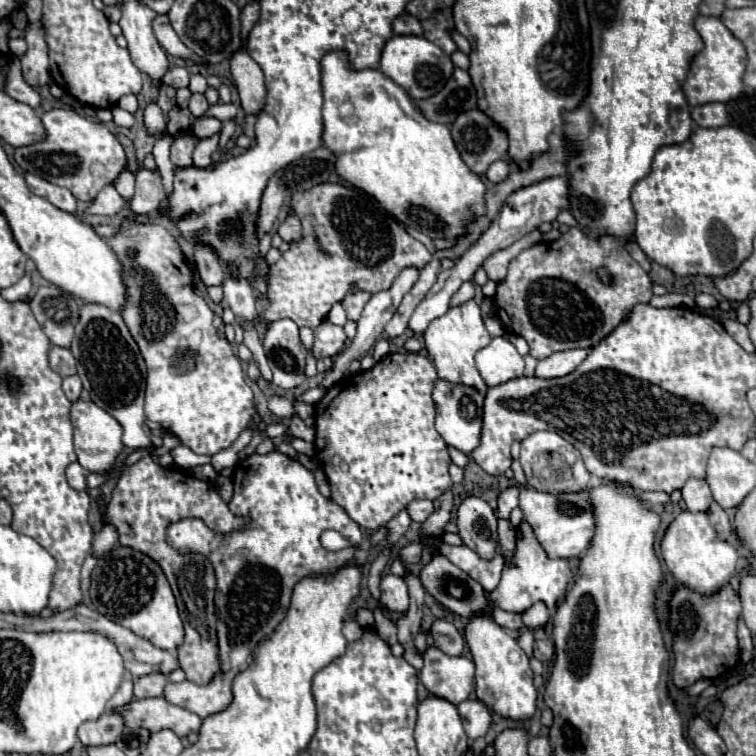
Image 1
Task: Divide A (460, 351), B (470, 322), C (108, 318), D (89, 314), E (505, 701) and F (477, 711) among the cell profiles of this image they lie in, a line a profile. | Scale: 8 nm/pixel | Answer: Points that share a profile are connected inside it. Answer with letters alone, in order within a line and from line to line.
A B
C D
E
F

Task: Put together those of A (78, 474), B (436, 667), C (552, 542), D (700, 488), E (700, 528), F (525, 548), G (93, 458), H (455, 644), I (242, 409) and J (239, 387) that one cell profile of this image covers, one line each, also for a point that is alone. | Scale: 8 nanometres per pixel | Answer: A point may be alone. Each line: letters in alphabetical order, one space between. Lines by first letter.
A
B
C
D
E
F
G
H
I J

